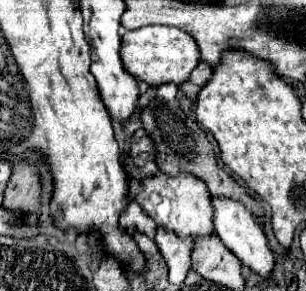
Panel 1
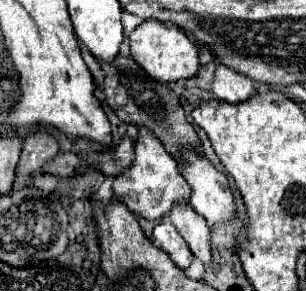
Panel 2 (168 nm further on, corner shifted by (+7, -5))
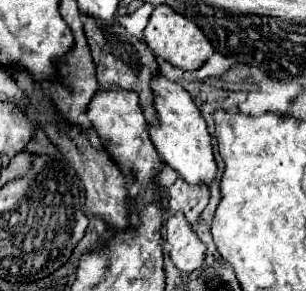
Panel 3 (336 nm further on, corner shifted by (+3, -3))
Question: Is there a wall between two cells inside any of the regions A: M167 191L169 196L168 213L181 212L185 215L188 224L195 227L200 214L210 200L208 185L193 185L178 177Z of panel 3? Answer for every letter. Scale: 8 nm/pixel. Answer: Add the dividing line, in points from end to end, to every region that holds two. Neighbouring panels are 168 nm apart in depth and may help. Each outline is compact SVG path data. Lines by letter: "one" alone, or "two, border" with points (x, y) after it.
A: one

